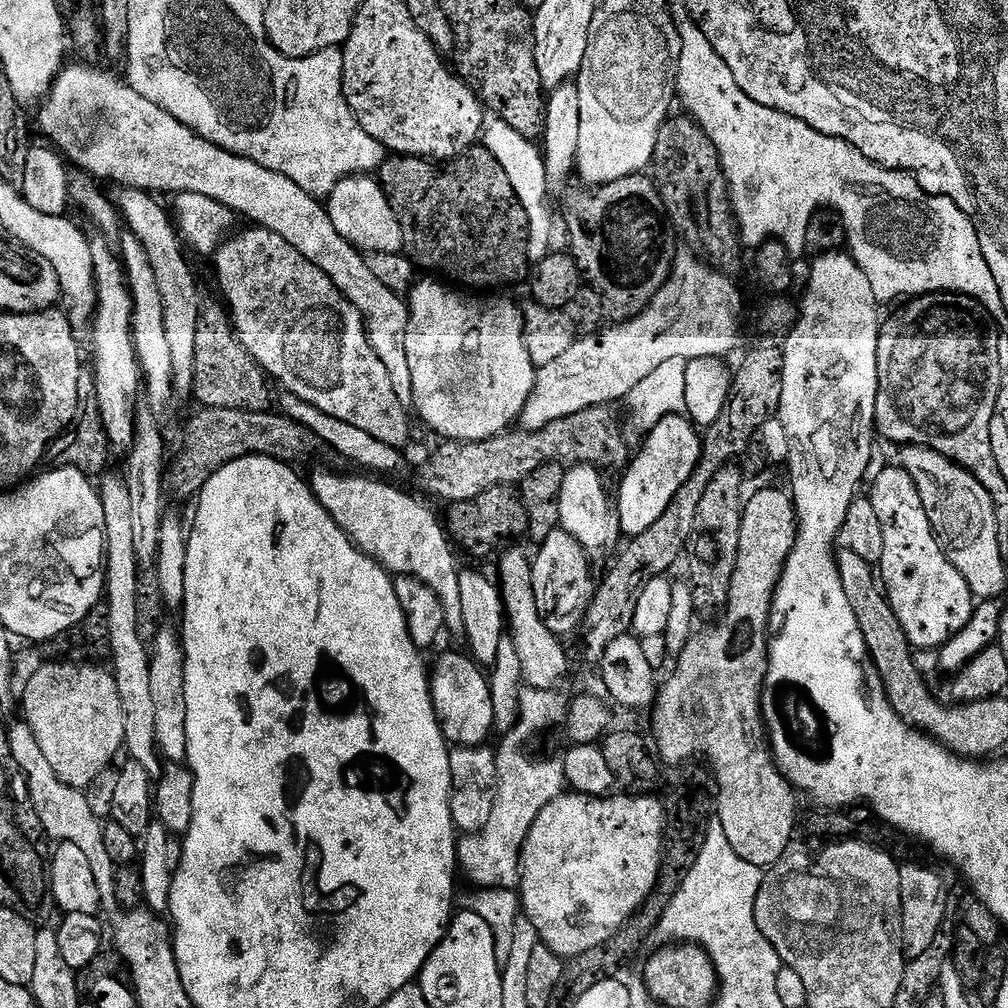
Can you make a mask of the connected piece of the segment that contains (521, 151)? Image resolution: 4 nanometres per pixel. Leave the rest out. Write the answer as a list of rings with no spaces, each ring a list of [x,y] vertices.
[[[493,119],[491,124],[487,131],[483,133],[483,147],[488,148],[490,154],[494,154],[494,158],[498,158],[502,170],[506,170],[506,174],[510,178],[510,186],[514,186],[514,194],[518,194],[518,198],[526,210],[529,261],[541,260],[550,251],[548,239],[552,236],[552,216],[548,213],[550,189],[546,182],[546,166],[541,149],[533,141],[526,139],[522,134],[518,134],[510,126],[506,126],[506,122]]]

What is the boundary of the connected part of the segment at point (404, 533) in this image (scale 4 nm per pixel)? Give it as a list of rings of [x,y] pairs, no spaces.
[[[316,472],[313,476],[310,476],[310,487],[312,489],[312,495],[316,497],[317,502],[330,514],[330,518],[334,521],[334,523],[340,527],[342,531],[350,537],[353,544],[356,545],[360,551],[366,553],[371,560],[376,561],[376,563],[381,564],[382,567],[387,570],[393,577],[398,576],[412,576],[416,580],[421,580],[423,584],[428,586],[430,590],[434,592],[440,599],[442,604],[442,610],[444,611],[444,627],[450,633],[456,632],[456,634],[463,633],[464,631],[464,623],[462,622],[462,618],[460,617],[460,600],[456,596],[456,581],[458,579],[458,567],[456,568],[456,560],[452,557],[453,549],[450,547],[449,537],[446,535],[445,529],[442,527],[441,521],[440,524],[436,521],[436,516],[431,512],[430,509],[427,508],[424,504],[419,504],[418,501],[415,500],[412,496],[407,496],[406,493],[402,492],[400,489],[395,488],[392,484],[383,484],[383,479],[380,478],[369,478],[364,474],[356,474],[360,476],[339,476],[336,472]]]

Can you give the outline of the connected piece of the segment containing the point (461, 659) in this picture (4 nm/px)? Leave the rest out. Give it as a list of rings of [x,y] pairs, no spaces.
[[[448,652],[436,660],[436,665],[430,668],[430,687],[432,690],[432,705],[440,723],[440,729],[449,745],[462,748],[479,748],[485,743],[488,735],[493,735],[494,702],[490,698],[489,677],[485,669],[472,659],[471,655],[459,656],[456,652]]]

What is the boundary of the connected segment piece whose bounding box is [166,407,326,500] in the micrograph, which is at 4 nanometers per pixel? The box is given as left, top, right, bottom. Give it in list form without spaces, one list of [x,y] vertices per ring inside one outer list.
[[[205,408],[199,409],[200,413],[189,422],[184,428],[184,445],[180,448],[180,453],[176,456],[176,461],[171,461],[170,471],[166,476],[166,484],[180,500],[188,500],[199,497],[200,492],[230,462],[234,462],[243,456],[273,456],[276,460],[285,462],[297,462],[296,460],[308,460],[311,456],[316,456],[320,451],[325,451],[325,444],[306,426],[300,425],[298,421],[292,421],[288,416],[276,414],[272,416],[271,411],[267,412],[239,412],[238,410],[226,410],[225,408]]]

